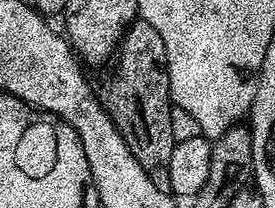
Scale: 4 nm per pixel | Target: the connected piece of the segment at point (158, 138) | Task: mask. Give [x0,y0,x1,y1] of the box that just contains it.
[98,18,177,192]

